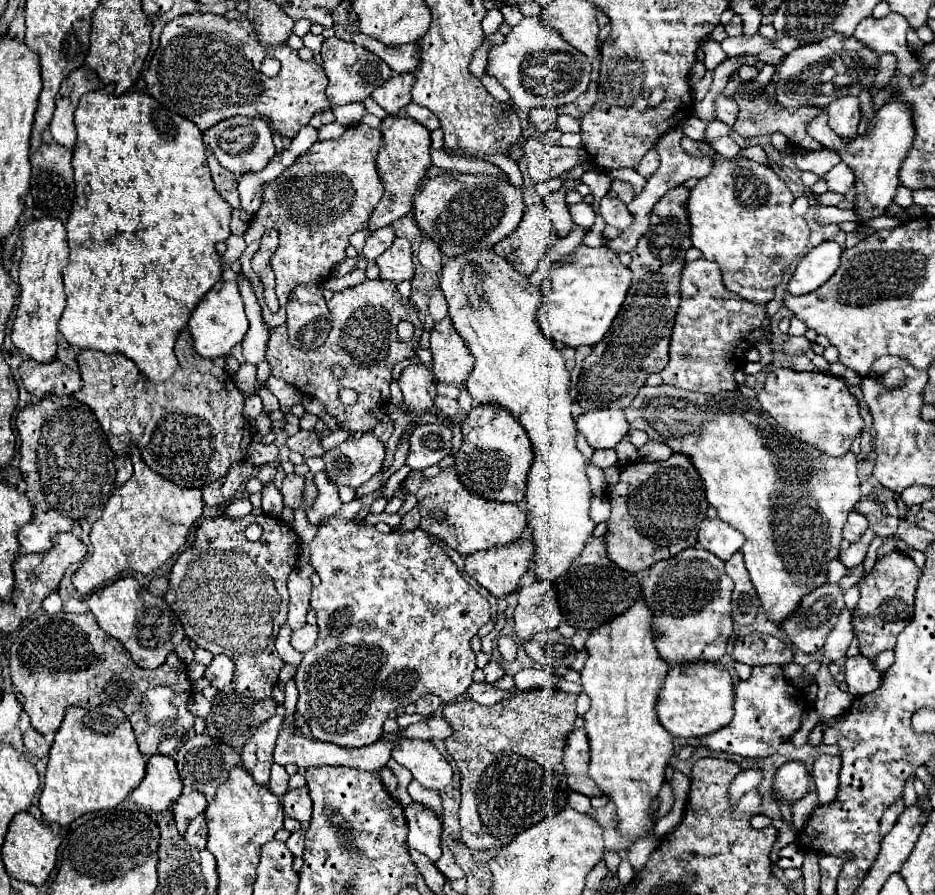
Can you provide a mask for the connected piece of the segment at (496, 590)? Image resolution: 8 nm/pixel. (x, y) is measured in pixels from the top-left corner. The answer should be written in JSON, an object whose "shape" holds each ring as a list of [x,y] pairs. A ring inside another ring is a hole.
{"shape":[[[520,537],[512,545],[492,547],[466,557],[466,573],[486,587],[494,597],[506,597],[518,589],[522,575],[534,555],[530,537]]]}

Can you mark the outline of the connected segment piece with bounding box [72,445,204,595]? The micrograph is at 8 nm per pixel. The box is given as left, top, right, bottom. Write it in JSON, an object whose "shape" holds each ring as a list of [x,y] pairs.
{"shape":[[[130,445],[130,455],[132,455],[132,465],[134,465],[134,475],[120,487],[114,487],[112,497],[108,499],[106,507],[104,507],[104,515],[92,525],[90,529],[90,543],[92,543],[92,551],[90,555],[82,561],[82,565],[76,569],[72,583],[74,587],[82,593],[88,595],[90,591],[102,587],[106,581],[114,579],[118,573],[122,573],[124,569],[132,569],[132,571],[140,571],[144,575],[156,571],[158,567],[162,567],[178,549],[184,547],[188,531],[192,529],[192,525],[200,519],[202,509],[204,509],[204,499],[202,499],[202,491],[200,489],[186,489],[180,487],[168,479],[162,479],[156,471],[148,469],[148,465],[144,465],[136,445]]]}

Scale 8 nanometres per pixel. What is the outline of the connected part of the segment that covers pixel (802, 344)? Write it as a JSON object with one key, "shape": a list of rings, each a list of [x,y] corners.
{"shape":[[[788,337],[784,343],[782,343],[782,351],[786,355],[804,355],[814,343],[808,341],[806,337]]]}

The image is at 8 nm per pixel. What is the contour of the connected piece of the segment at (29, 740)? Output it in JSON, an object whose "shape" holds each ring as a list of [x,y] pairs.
{"shape":[[[28,729],[24,733],[24,745],[28,751],[32,751],[32,755],[36,757],[46,757],[50,751],[50,743],[42,733],[36,733],[36,729]]]}

